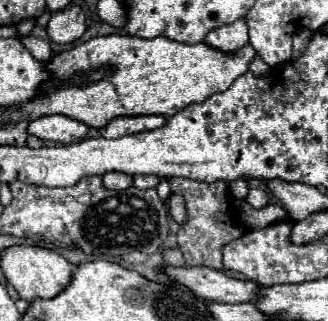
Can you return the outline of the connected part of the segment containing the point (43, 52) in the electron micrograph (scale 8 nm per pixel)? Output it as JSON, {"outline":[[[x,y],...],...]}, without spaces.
{"outline":[[[18,37],[24,45],[26,45],[26,49],[32,53],[32,57],[34,59],[38,59],[38,61],[50,61],[50,57],[52,57],[52,53],[50,53],[50,45],[44,41],[44,39],[38,39],[38,37]]]}

